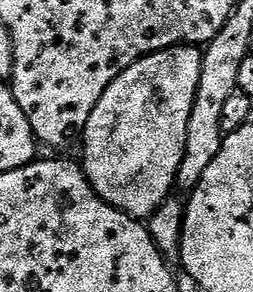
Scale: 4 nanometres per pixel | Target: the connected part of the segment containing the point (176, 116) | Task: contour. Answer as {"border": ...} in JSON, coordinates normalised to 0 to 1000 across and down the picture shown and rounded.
{"border":[[[751,154],[676,158],[664,171],[628,171],[605,185],[581,185],[573,199],[549,199],[514,233],[498,233],[458,264],[458,277],[439,281],[403,315],[403,342],[372,356],[372,384],[356,384],[356,411],[332,428],[324,476],[332,473],[332,555],[324,579],[348,623],[387,658],[403,685],[419,685],[451,712],[498,726],[518,747],[581,753],[609,723],[684,661],[696,637],[696,592],[719,562],[719,534],[735,507],[735,425],[751,411],[751,384],[767,370],[767,329],[783,315],[783,274],[798,260],[798,185],[779,161]]]}

